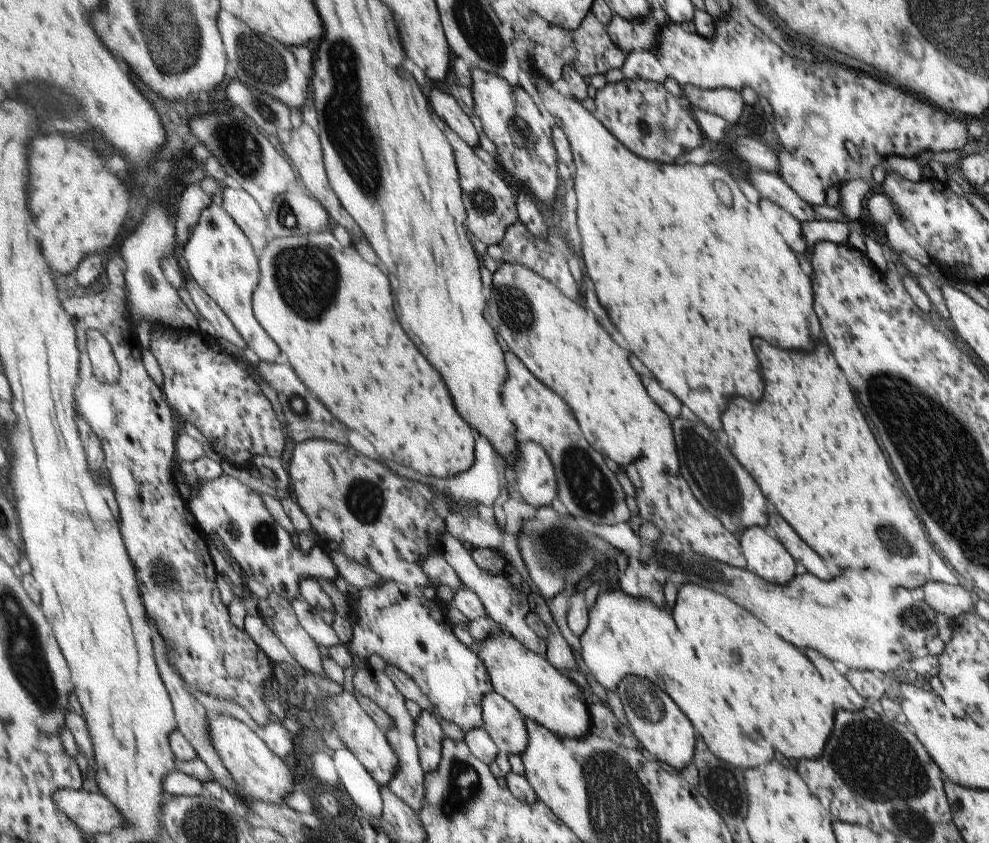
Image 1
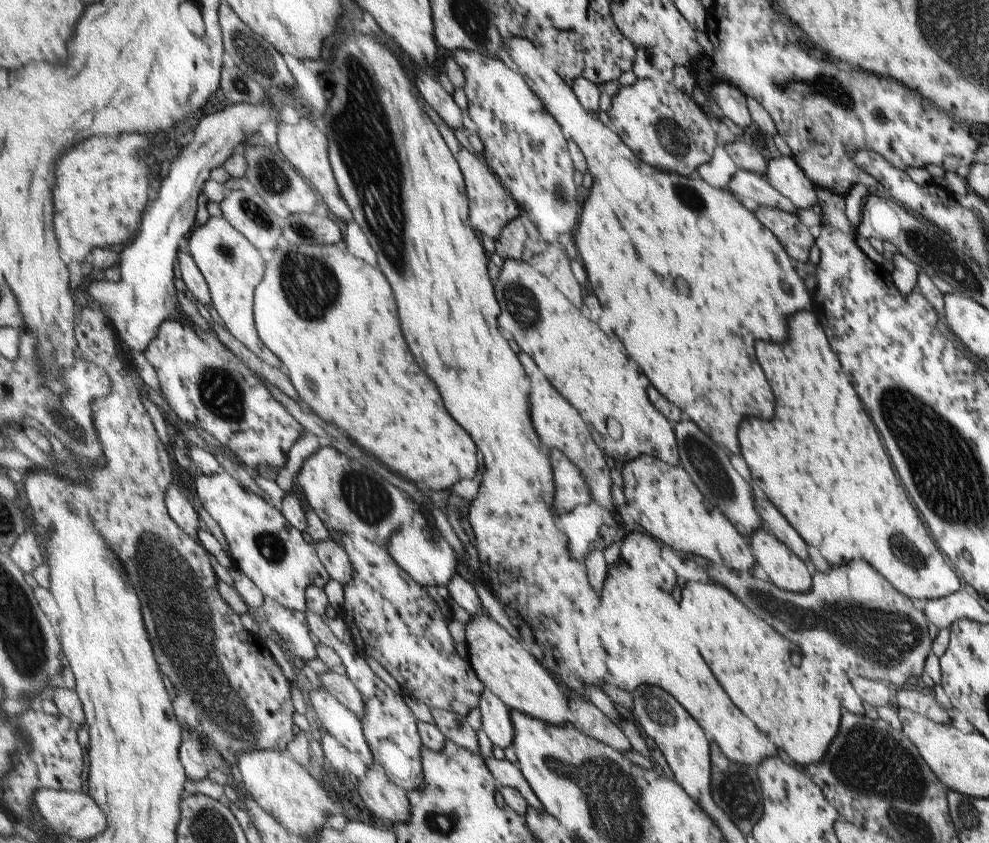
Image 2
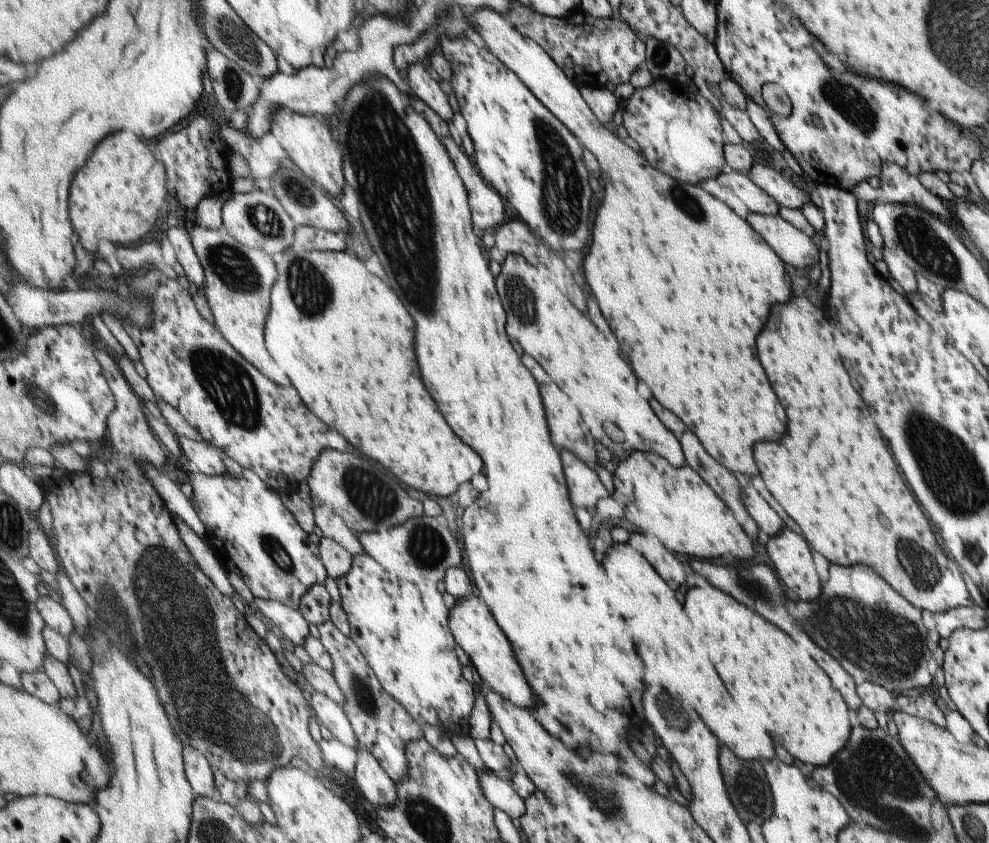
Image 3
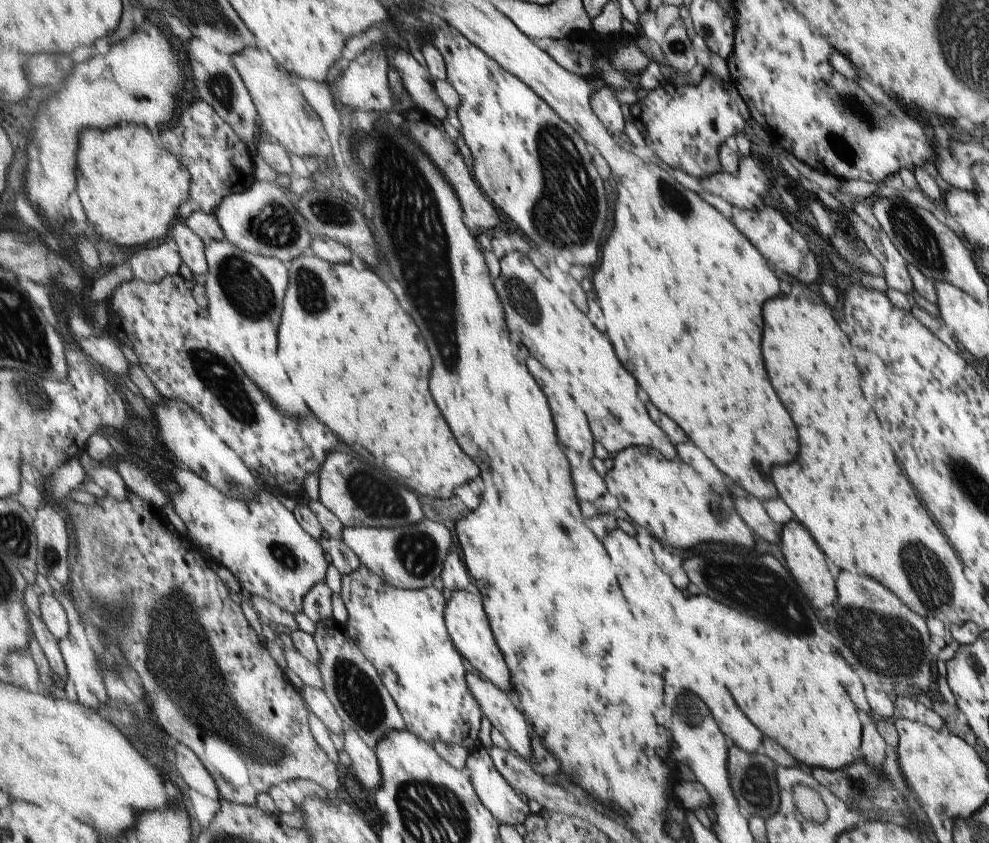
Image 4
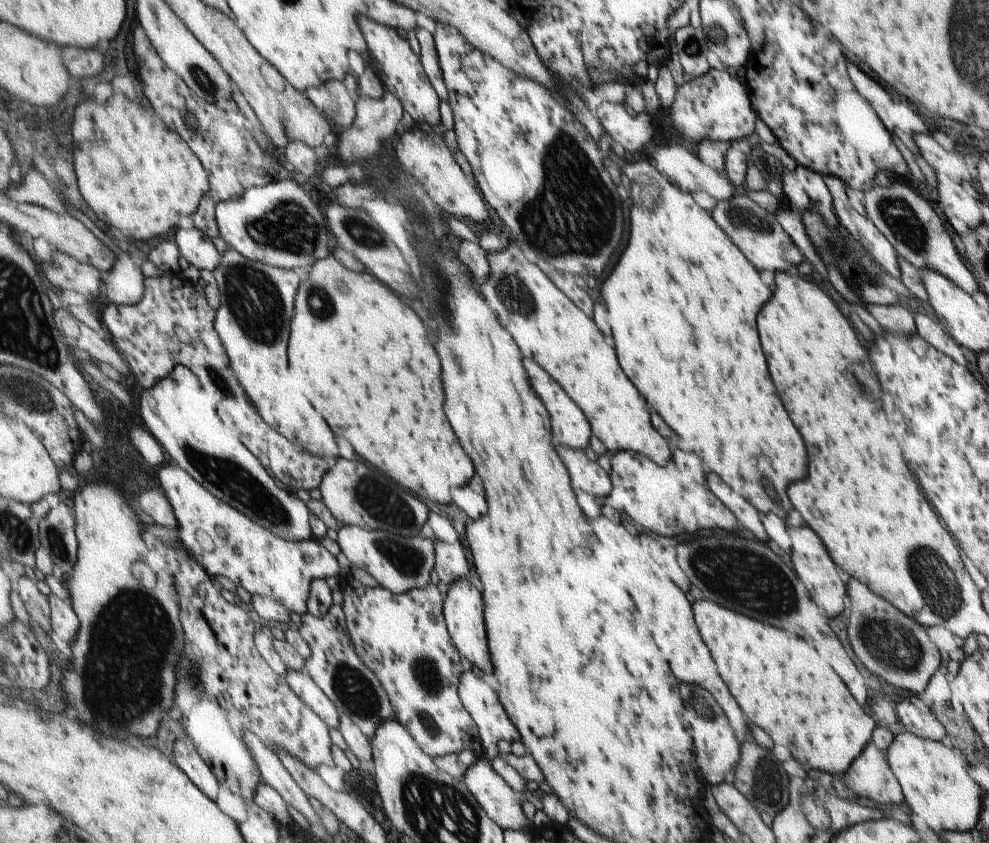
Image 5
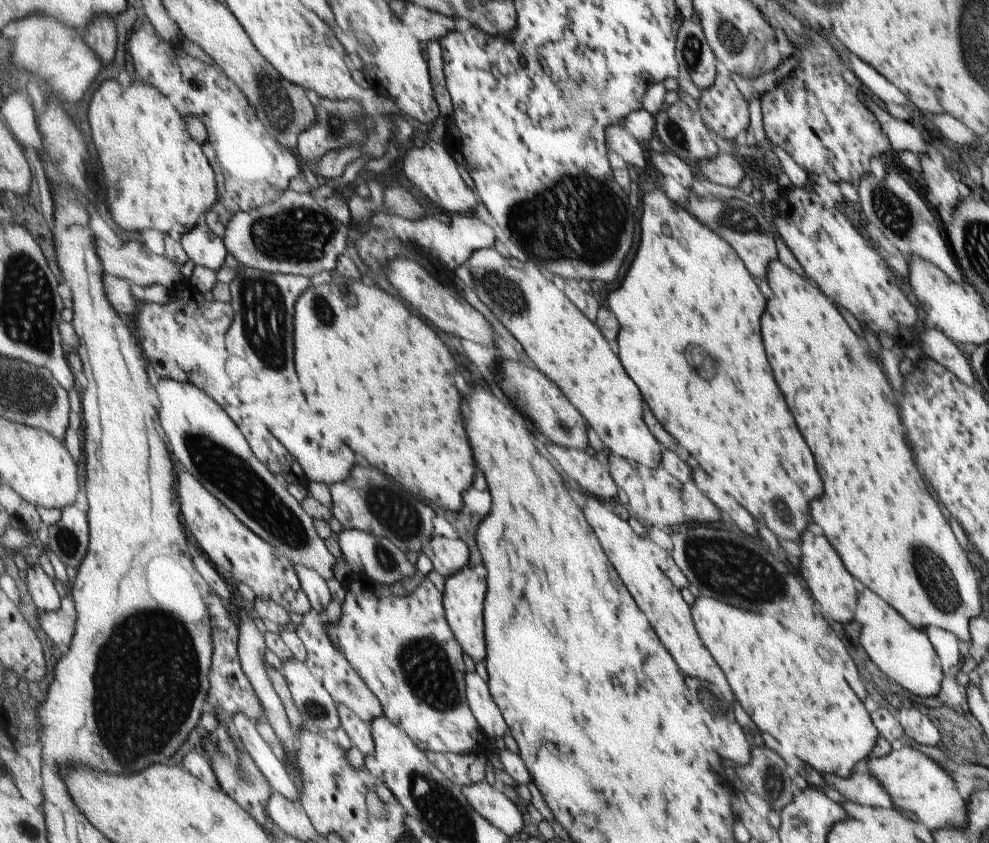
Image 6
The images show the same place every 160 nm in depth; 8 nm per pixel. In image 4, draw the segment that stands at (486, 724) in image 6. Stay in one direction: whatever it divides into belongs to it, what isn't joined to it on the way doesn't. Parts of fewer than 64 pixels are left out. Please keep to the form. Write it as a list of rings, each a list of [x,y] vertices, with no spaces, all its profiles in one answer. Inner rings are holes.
[[[467,673],[468,687],[477,699],[485,718],[492,727],[500,730],[510,745],[524,759],[531,758],[531,732],[529,723],[521,708],[515,706],[515,699],[507,691],[495,686],[489,679]]]

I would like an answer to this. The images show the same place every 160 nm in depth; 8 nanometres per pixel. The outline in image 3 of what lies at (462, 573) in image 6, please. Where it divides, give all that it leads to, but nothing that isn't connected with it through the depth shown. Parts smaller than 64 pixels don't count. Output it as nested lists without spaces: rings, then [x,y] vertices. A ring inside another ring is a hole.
[[[476,591],[466,599],[456,601],[450,609],[449,620],[450,629],[458,645],[478,671],[487,689],[493,689],[520,707],[531,709],[535,704],[539,705],[539,696],[533,690],[530,682],[525,680],[525,674],[519,666],[519,660],[515,658],[509,638],[505,636],[505,631],[499,626],[488,603],[481,600]]]

